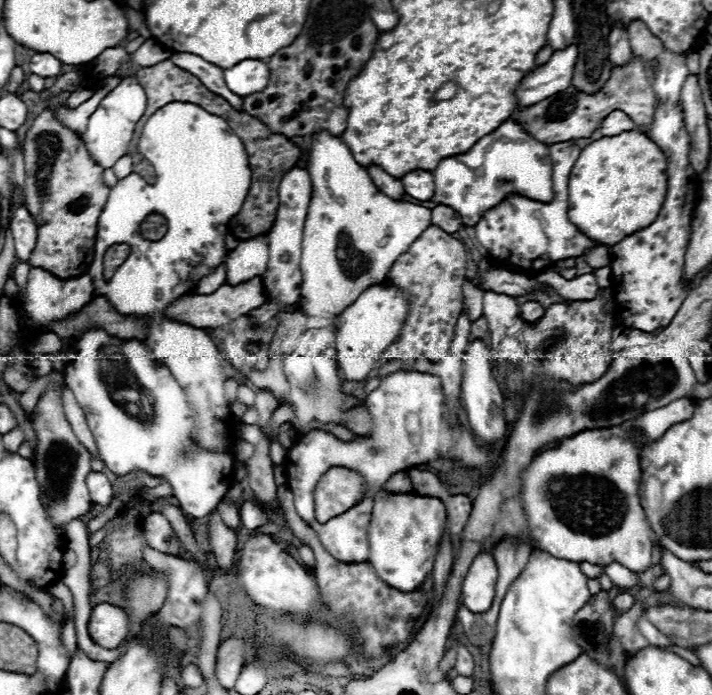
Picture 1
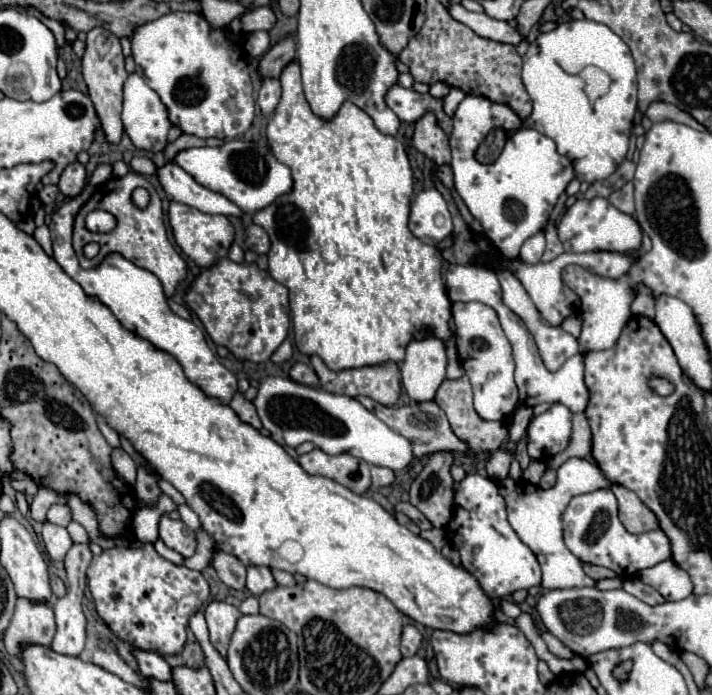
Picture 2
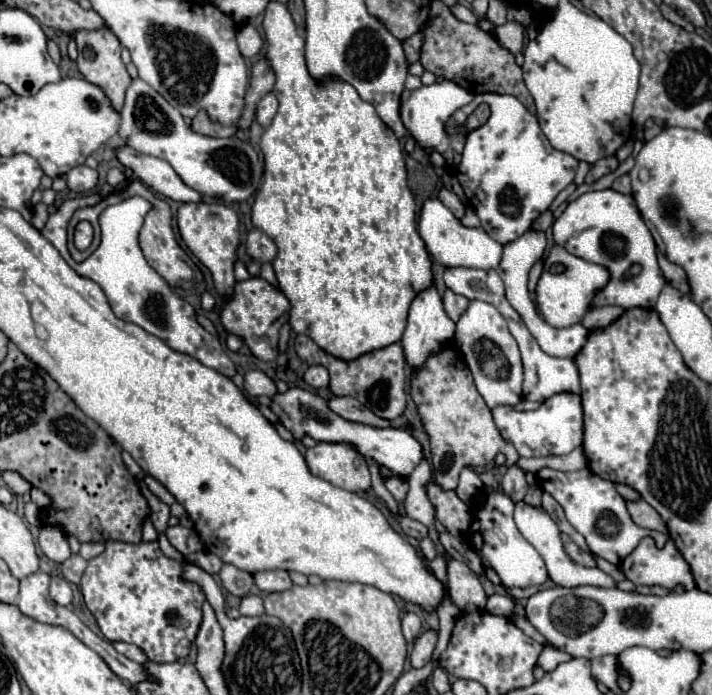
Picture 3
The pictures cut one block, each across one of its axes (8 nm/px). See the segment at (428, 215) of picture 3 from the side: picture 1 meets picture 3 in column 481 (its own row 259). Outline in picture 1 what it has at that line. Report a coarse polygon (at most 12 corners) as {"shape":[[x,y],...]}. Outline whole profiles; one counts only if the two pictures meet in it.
{"shape":[[268,238],[240,242],[226,260],[226,284],[262,276]]}

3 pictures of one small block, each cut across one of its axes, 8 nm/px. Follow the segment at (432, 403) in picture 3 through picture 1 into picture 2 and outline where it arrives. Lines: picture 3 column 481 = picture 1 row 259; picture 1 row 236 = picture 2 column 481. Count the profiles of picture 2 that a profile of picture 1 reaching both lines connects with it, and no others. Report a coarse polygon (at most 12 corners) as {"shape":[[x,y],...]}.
{"shape":[[468,376],[444,378],[434,402],[468,454],[498,450],[504,422],[484,422]]}

